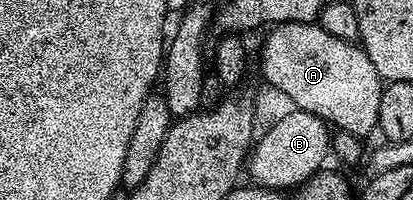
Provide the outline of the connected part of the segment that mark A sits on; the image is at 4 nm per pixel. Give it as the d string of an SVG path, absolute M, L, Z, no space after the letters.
M285 22L274 26L268 33L270 34L261 51L261 69L265 77L264 82L268 86L286 93L293 99L296 108L315 114L326 121L326 124L344 133L364 138L376 130L379 101L382 99L384 86L375 65L362 47L328 34L319 23L314 22Z

